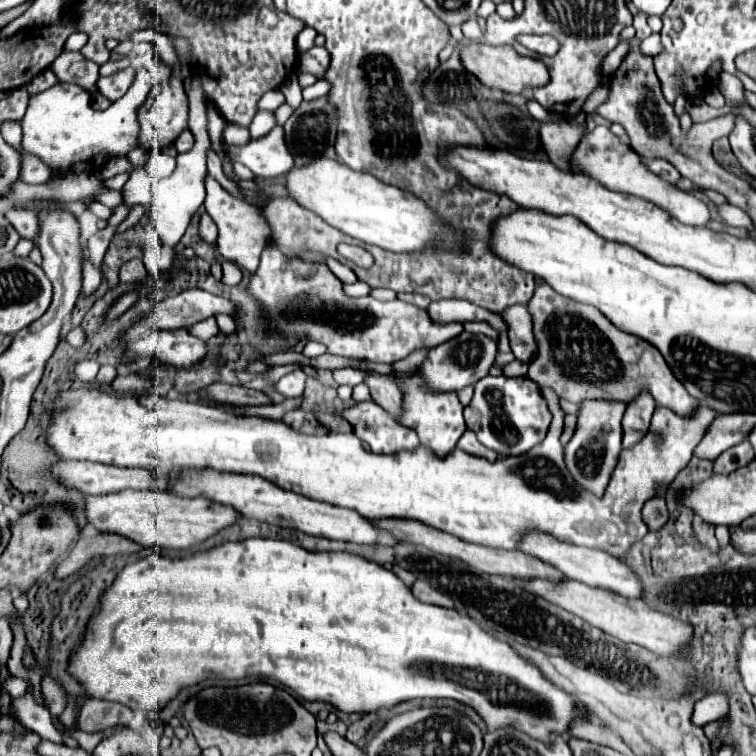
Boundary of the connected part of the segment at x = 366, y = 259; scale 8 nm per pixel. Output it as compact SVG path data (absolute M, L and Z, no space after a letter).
M340 243L340 255L342 257L346 257L348 261L352 261L354 265L358 265L358 267L372 267L372 263L374 263L374 259L372 259L372 255L366 251L366 249L362 249L362 247L354 247L354 245L346 245L346 243Z

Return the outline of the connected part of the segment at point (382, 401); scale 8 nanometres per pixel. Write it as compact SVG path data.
M362 369L362 371L366 373L364 383L368 385L372 399L396 419L402 411L402 407L400 407L402 393L394 381L394 375L384 375L384 373L366 371L366 369Z

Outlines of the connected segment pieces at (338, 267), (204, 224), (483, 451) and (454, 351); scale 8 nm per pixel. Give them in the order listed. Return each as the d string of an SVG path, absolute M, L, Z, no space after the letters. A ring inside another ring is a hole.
M328 259L328 267L342 283L354 283L356 281L356 275L354 275L354 271L350 267L346 267L346 265L342 265L342 263L334 261L334 259Z
M204 213L204 217L200 217L200 237L206 241L206 243L216 243L216 237L218 237L218 229L214 225L214 221L208 217L208 213Z
M470 429L466 431L466 435L462 435L462 439L458 441L458 447L460 447L462 451L470 453L470 455L484 457L484 459L488 459L488 461L496 461L496 451L492 451L492 449L484 447L482 443L478 443L474 431L470 431Z
M464 331L456 339L450 339L430 349L428 359L420 367L420 373L426 381L426 387L432 391L460 391L466 385L474 385L478 379L482 379L488 373L488 369L494 365L496 351L498 351L498 341L494 341L492 337Z

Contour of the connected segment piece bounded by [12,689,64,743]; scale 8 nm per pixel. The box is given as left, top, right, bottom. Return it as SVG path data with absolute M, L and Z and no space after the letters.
M28 689L26 697L14 699L14 713L20 719L22 725L26 725L30 731L38 733L42 739L52 741L52 743L64 743L62 735L56 731L56 727L52 725L52 717L48 713L46 707L36 705L36 701L32 699L32 693Z

